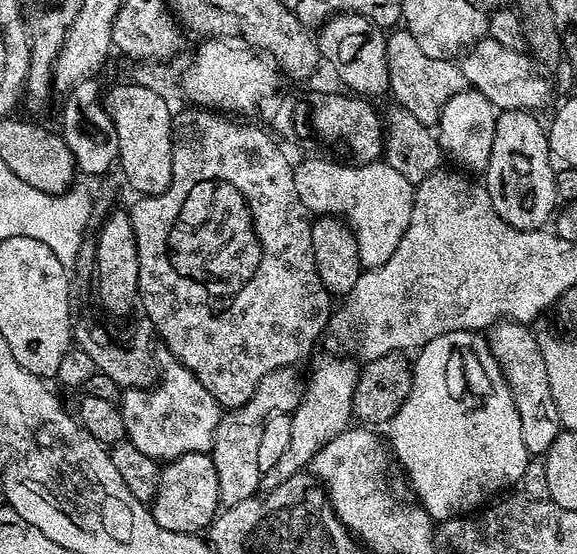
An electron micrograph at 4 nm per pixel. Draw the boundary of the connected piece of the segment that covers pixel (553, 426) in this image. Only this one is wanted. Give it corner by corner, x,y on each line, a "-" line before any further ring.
500,321
486,332
485,338
493,357
503,370
503,376
511,390
513,405
517,405
517,417
521,417
521,438
525,441
528,456
543,457
559,434
561,424
557,404
553,401
553,389
549,389
545,357
541,357
539,335
531,330
525,323

